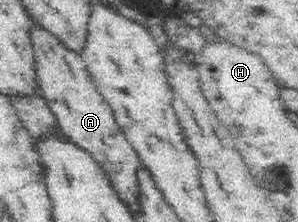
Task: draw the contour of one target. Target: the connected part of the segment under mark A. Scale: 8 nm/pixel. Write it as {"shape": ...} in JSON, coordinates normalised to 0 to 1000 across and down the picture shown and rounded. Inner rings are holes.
{"shape":[[[101,72],[101,162],[114,207],[114,306],[121,306],[121,369],[141,396],[148,441],[201,441],[201,450],[161,450],[161,477],[174,486],[181,523],[195,532],[195,559],[208,568],[215,604],[262,658],[292,676],[322,721],[336,703],[336,739],[362,766],[362,793],[376,802],[372,829],[389,838],[389,865],[416,910],[440,928],[436,910],[456,901],[456,748],[470,748],[470,721],[443,658],[409,622],[409,586],[389,559],[383,505],[349,450],[349,432],[315,387],[295,324],[282,324],[275,261],[221,216],[188,162],[174,162],[154,126],[141,126],[114,72]]]}

